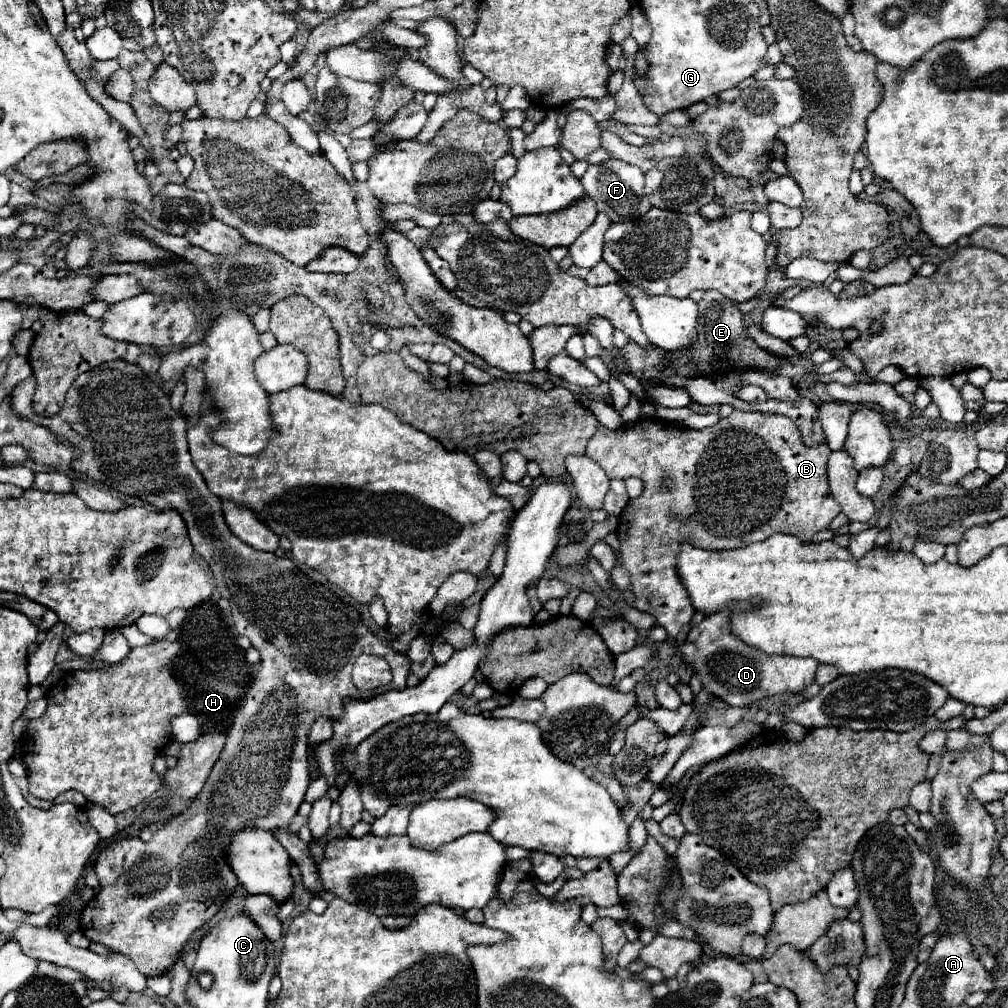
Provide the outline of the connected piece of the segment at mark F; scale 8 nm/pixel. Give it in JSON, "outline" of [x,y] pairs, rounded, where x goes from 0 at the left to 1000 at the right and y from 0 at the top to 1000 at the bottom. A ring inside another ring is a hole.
{"outline":[[[610,157],[600,159],[596,163],[586,163],[576,177],[578,187],[590,198],[592,208],[600,210],[606,216],[606,220],[626,220],[644,210],[646,200],[642,200],[642,194],[638,190],[638,183],[640,183],[638,179],[640,173],[632,165]]]}

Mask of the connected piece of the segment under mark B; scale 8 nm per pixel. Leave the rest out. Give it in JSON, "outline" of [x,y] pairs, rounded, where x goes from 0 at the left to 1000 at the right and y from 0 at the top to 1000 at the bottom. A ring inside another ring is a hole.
{"outline":[[[727,407],[725,413],[697,427],[670,423],[654,415],[634,415],[632,419],[620,421],[612,427],[594,423],[582,438],[582,452],[586,452],[604,474],[630,472],[638,476],[636,492],[624,496],[614,512],[612,532],[616,538],[618,562],[626,569],[630,603],[650,611],[650,619],[662,625],[662,635],[650,647],[654,657],[664,657],[668,653],[670,631],[680,619],[684,619],[689,607],[682,585],[676,581],[670,567],[670,550],[674,548],[674,540],[684,538],[699,546],[735,544],[755,538],[769,528],[787,530],[793,536],[803,538],[807,530],[818,526],[834,508],[834,502],[824,492],[820,480],[822,450],[824,446],[820,440],[799,442],[793,423],[775,411]]]}

